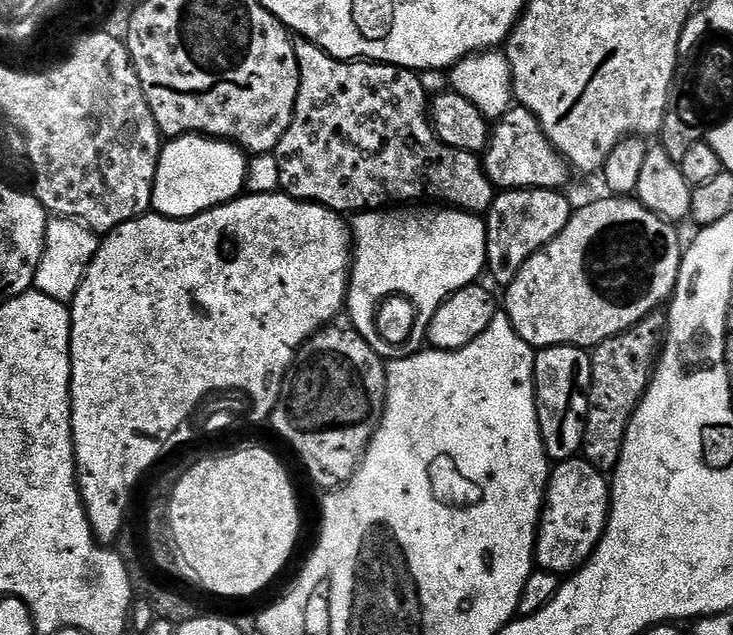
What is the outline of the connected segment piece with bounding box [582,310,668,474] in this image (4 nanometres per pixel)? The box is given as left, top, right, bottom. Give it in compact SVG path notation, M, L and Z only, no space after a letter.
M657 310L638 321L633 328L612 336L591 349L592 385L588 391L588 417L584 427L583 459L599 472L611 473L622 454L628 423L646 394L656 370L662 345L668 334L668 317Z

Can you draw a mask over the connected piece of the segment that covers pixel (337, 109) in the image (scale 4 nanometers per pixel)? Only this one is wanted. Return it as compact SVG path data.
M303 38L293 39L292 45L294 54L298 58L298 70L300 71L298 98L290 126L286 130L286 134L282 134L274 153L278 162L280 186L287 196L293 196L296 200L310 200L314 204L326 206L331 212L341 214L374 212L387 209L389 206L400 206L405 202L439 202L444 206L459 208L462 212L487 213L488 207L492 205L498 195L497 189L490 182L488 175L484 173L481 157L477 153L451 148L438 139L436 132L432 129L430 119L430 95L423 88L417 73L406 68L396 68L392 64L335 60L329 52L322 51L317 44L312 44Z

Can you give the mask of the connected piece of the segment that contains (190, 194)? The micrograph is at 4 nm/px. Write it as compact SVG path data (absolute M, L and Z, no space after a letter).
M189 134L169 139L161 147L158 158L158 170L154 178L152 191L152 208L157 216L169 216L172 220L188 220L217 208L219 204L228 204L245 191L248 179L249 157L237 148L231 140L218 140L210 136Z

